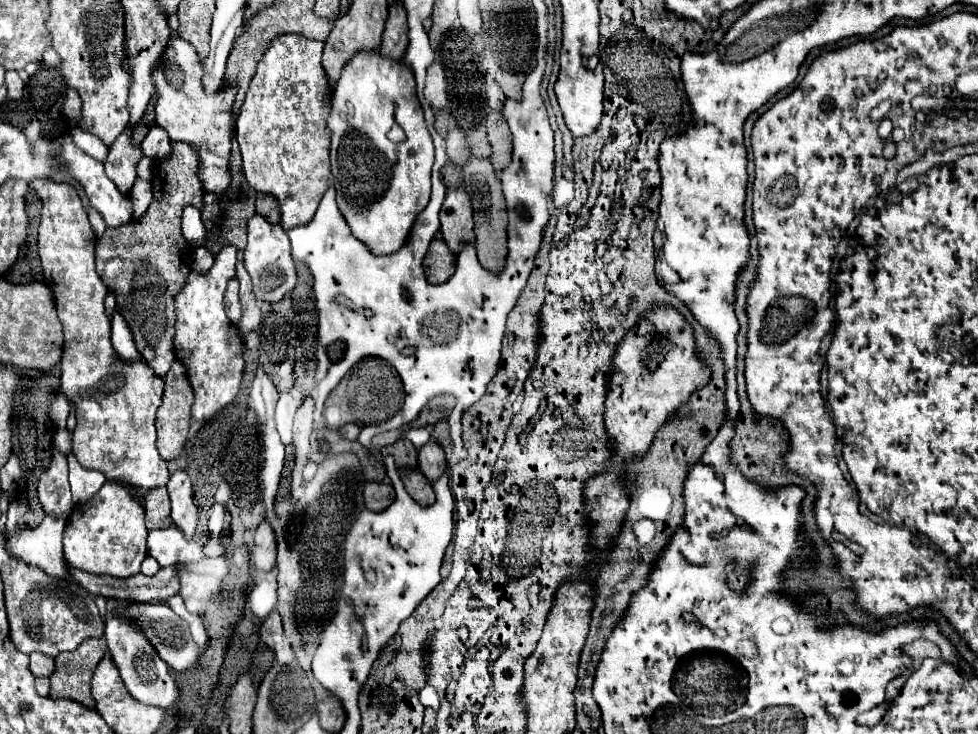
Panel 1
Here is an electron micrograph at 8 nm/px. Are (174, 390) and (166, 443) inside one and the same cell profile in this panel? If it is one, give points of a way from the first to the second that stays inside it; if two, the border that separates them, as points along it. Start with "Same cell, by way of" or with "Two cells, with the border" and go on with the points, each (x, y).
Same cell, by way of (172, 417)

